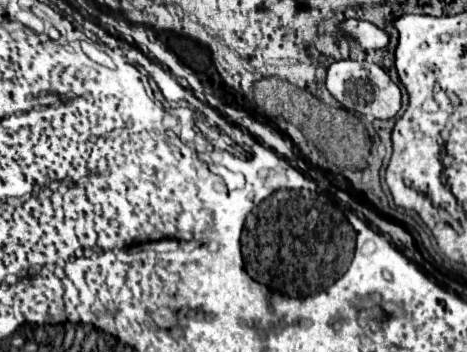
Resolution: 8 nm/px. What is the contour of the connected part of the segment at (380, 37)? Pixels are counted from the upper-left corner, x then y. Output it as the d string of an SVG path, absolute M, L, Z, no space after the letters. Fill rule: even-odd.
M346 20L340 24L342 32L356 38L360 42L362 48L366 50L378 50L378 48L386 48L390 42L390 34L370 22L364 20Z

